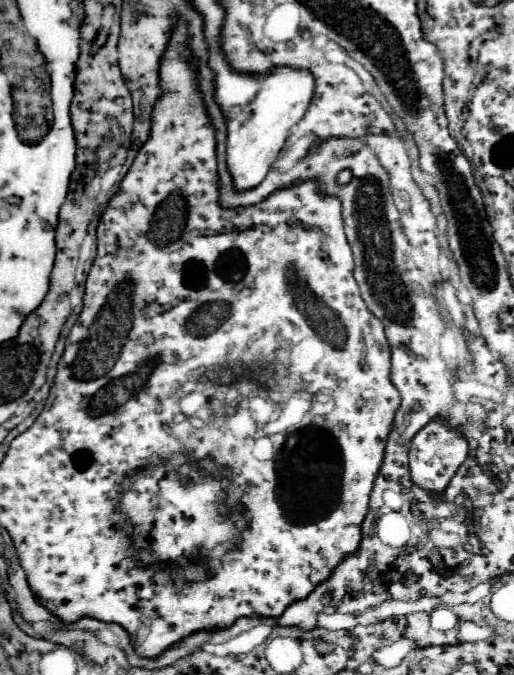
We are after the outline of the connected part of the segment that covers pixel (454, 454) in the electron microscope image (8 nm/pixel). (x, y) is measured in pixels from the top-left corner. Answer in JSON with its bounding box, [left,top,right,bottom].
[410,421,468,497]

